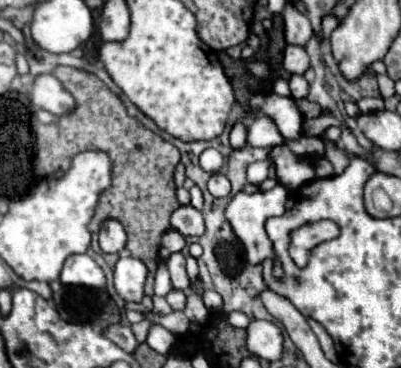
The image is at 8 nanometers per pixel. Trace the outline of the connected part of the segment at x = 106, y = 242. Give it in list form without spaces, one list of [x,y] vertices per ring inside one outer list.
[[[117,219],[103,221],[99,229],[99,245],[103,253],[119,253],[127,243],[127,235],[123,231],[123,225]]]

